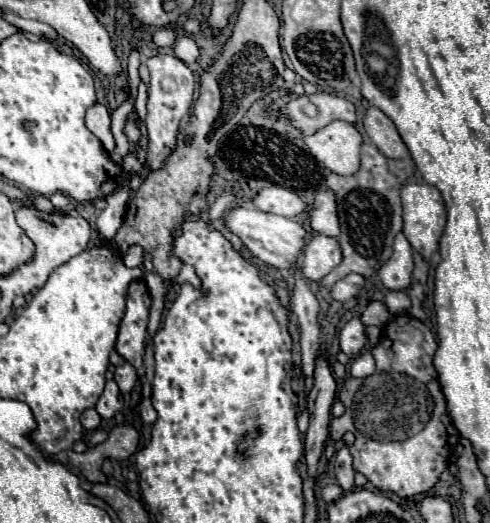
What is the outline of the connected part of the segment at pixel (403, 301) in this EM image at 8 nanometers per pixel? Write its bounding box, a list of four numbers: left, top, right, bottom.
[383,291,411,315]

